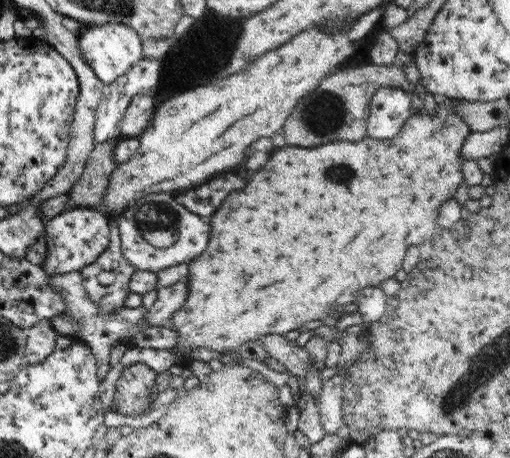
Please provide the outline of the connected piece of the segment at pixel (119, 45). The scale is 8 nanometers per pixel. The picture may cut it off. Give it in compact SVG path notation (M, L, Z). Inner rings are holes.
M105 23L100 26L88 27L79 35L79 47L82 56L93 73L108 85L122 77L143 58L143 44L140 34L124 23Z

